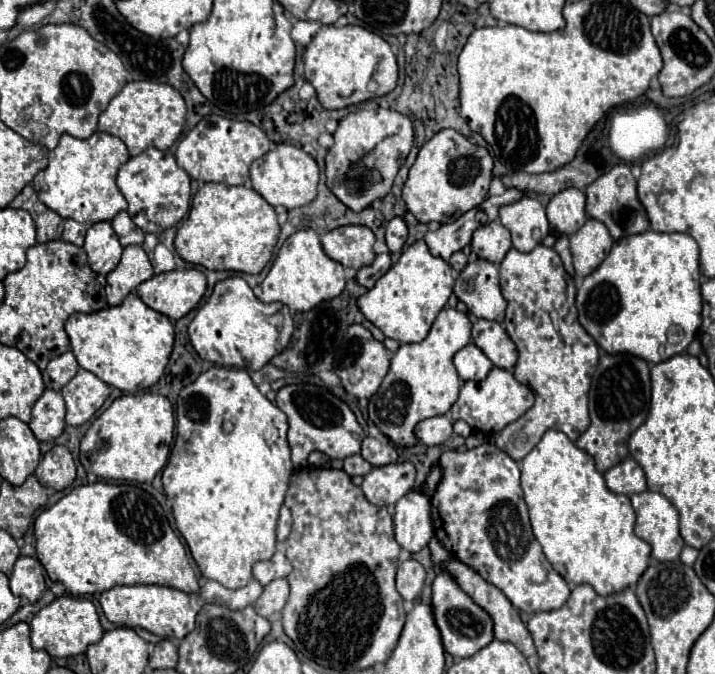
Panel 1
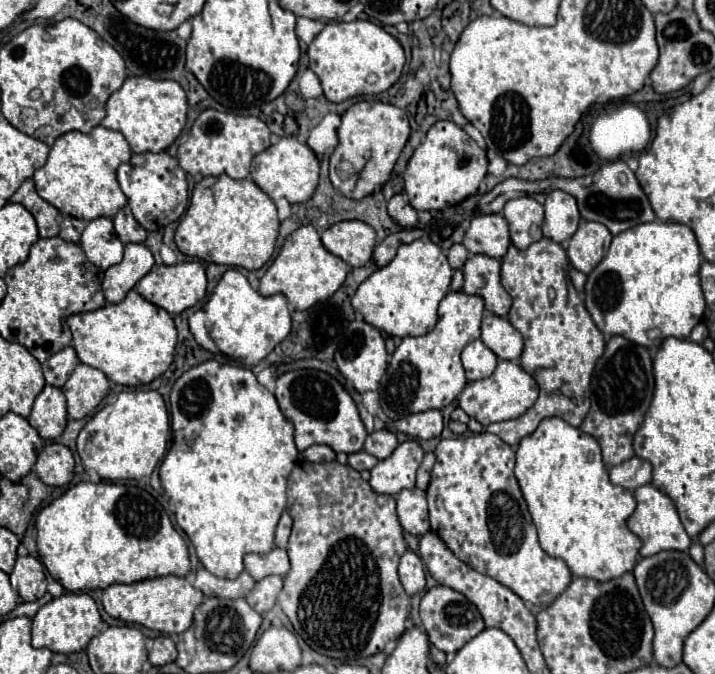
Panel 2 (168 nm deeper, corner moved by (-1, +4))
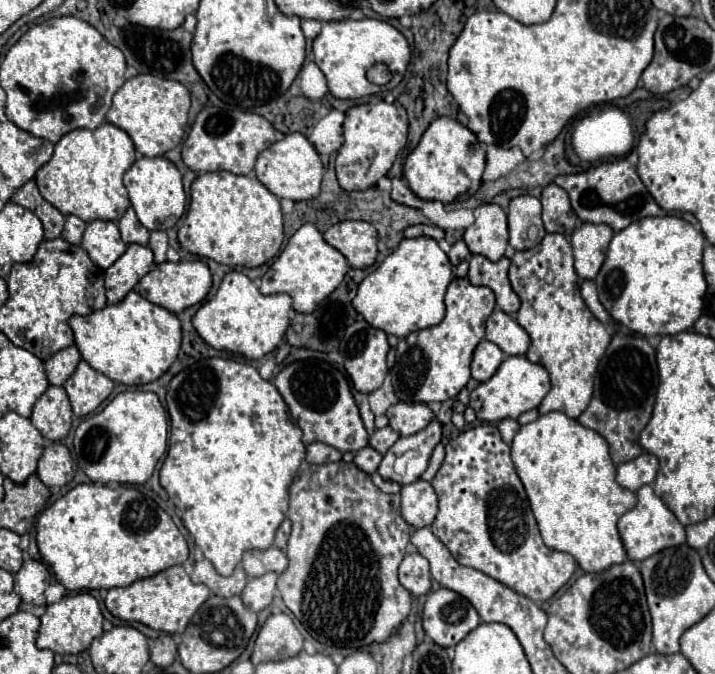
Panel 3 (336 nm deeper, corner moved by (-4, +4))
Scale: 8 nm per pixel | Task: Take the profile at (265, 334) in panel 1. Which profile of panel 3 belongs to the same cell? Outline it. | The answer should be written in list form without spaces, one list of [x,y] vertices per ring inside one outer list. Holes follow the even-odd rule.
[[[233,270],[223,278],[217,294],[195,312],[193,326],[209,346],[243,354],[249,360],[259,360],[279,346],[290,324],[290,311],[289,294],[263,296],[243,272]]]

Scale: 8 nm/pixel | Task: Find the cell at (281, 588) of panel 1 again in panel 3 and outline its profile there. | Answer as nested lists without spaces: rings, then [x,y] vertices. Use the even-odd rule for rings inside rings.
[[[267,572],[259,578],[251,578],[241,594],[243,604],[253,612],[261,612],[263,608],[267,608],[275,594],[275,582],[277,582],[275,572]]]

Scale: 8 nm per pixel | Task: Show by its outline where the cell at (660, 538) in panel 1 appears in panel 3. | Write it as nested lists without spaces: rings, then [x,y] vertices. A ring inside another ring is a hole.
[[[643,486],[637,490],[637,506],[619,518],[617,530],[619,530],[621,542],[625,546],[627,558],[635,560],[635,562],[647,560],[651,554],[657,554],[663,548],[679,546],[685,542],[685,528],[673,516],[673,512],[663,504],[663,500],[659,496],[655,496],[651,486]]]

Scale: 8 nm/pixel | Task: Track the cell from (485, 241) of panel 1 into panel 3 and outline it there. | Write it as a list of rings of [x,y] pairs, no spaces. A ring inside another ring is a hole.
[[[481,204],[473,210],[475,222],[465,230],[463,240],[473,254],[497,262],[509,244],[507,214],[497,204]]]

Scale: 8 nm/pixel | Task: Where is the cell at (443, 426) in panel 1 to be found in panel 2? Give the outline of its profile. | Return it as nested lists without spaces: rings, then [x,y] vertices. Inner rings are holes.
[[[426,410],[420,414],[410,414],[406,418],[400,418],[394,422],[394,428],[398,432],[408,434],[410,438],[418,438],[418,440],[432,440],[438,438],[442,434],[444,428],[444,420],[440,410]]]

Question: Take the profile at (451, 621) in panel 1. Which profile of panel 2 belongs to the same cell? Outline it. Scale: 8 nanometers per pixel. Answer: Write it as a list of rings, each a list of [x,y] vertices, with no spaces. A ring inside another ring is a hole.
[[[440,584],[430,588],[422,596],[420,618],[422,618],[422,626],[428,634],[428,640],[442,652],[458,652],[468,640],[472,640],[486,628],[478,608],[464,594],[460,594],[448,586],[440,586]]]

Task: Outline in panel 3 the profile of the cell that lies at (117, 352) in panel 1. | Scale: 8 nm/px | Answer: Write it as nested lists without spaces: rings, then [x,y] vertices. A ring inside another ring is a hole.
[[[133,290],[119,304],[107,304],[89,316],[73,316],[69,326],[83,360],[113,382],[127,386],[149,384],[163,376],[181,348],[181,322],[177,316]]]

